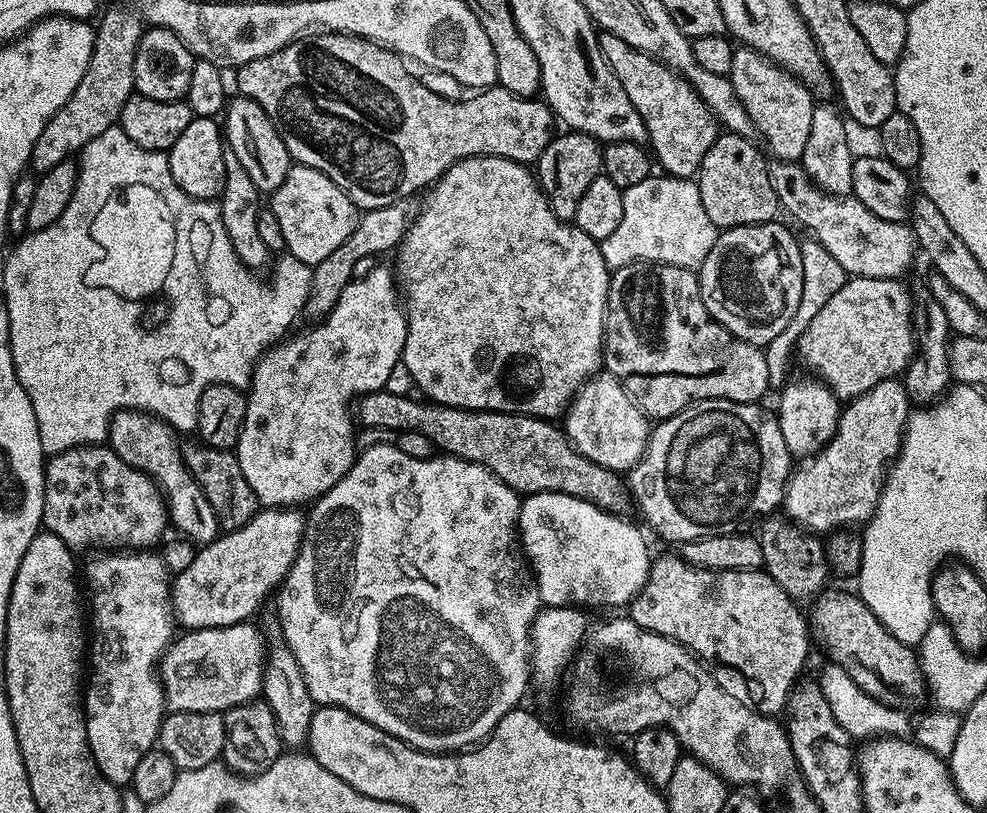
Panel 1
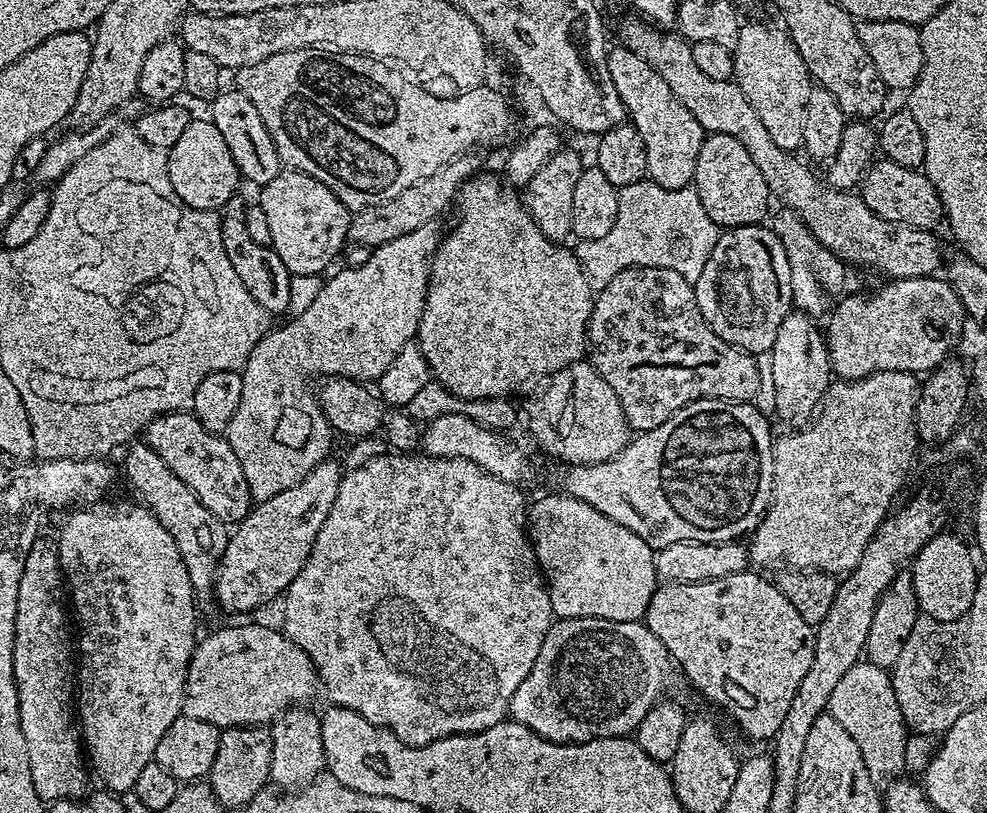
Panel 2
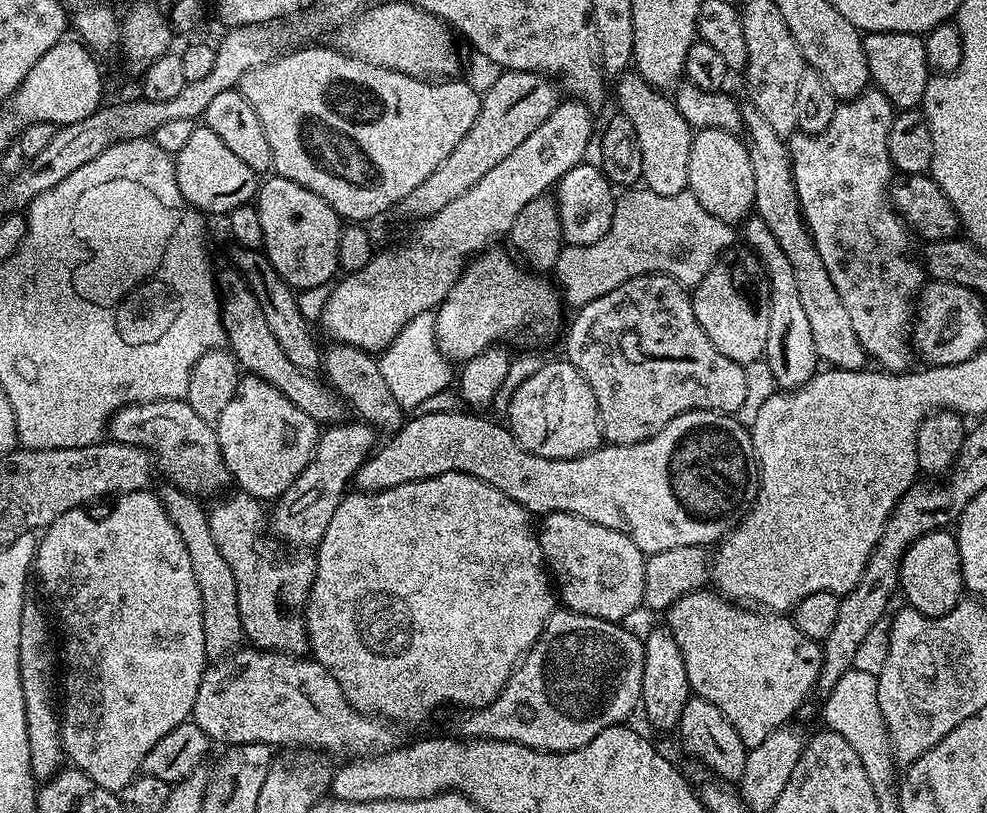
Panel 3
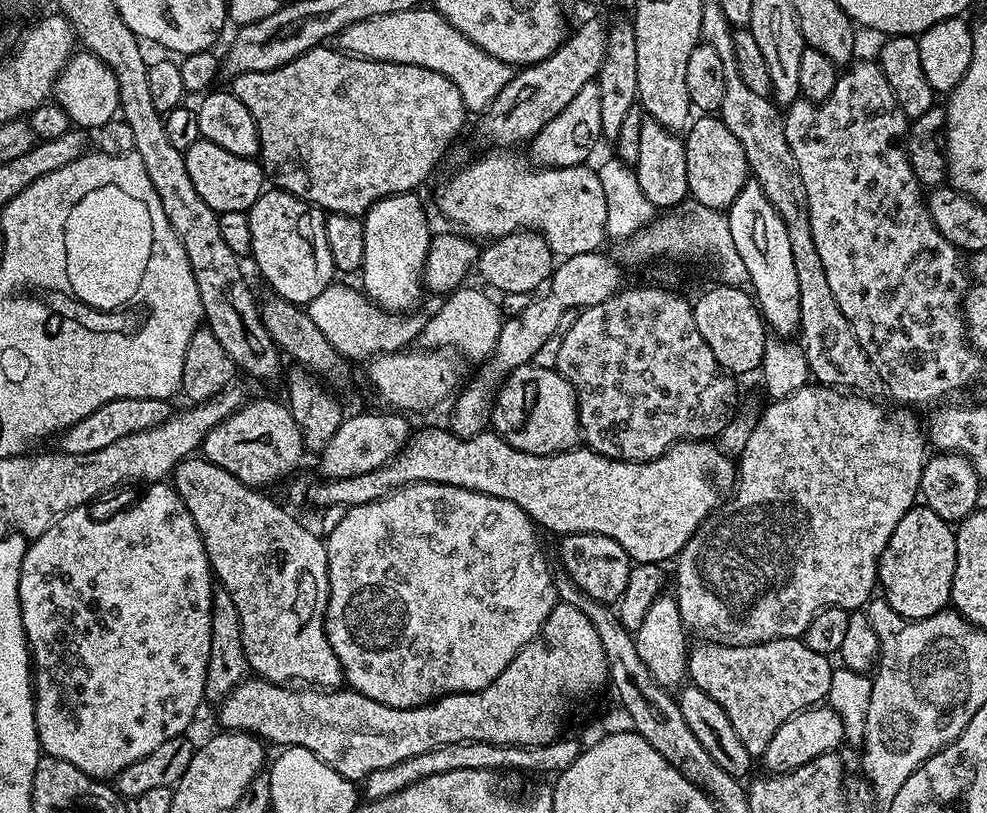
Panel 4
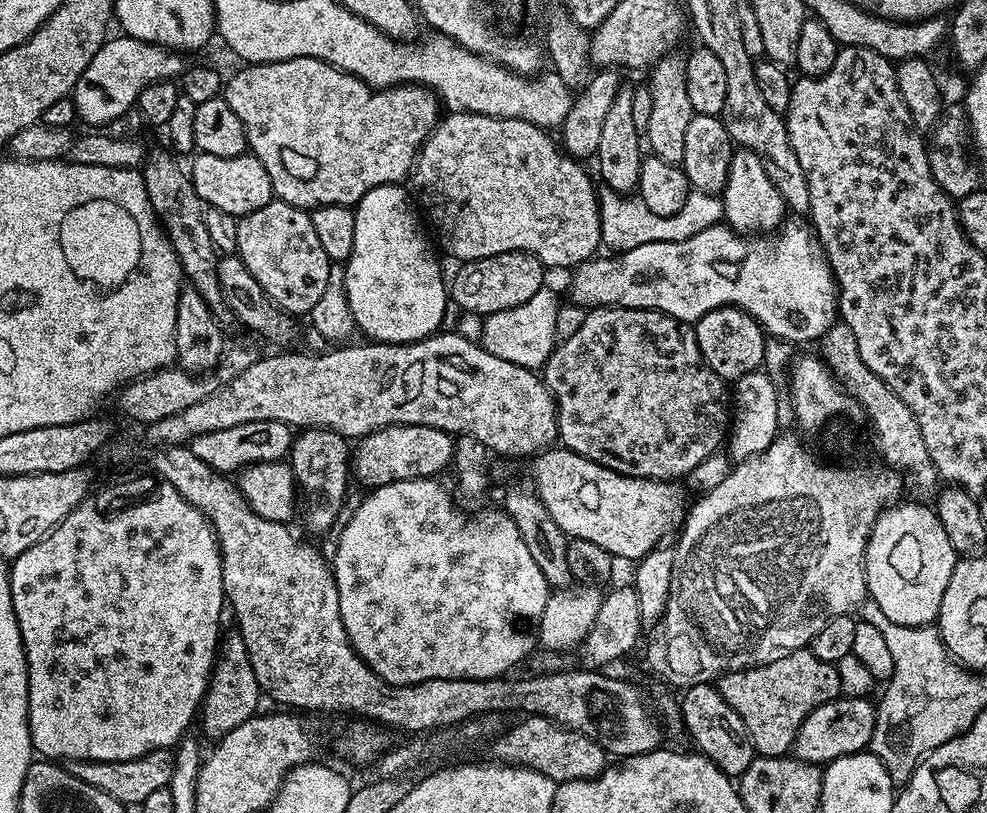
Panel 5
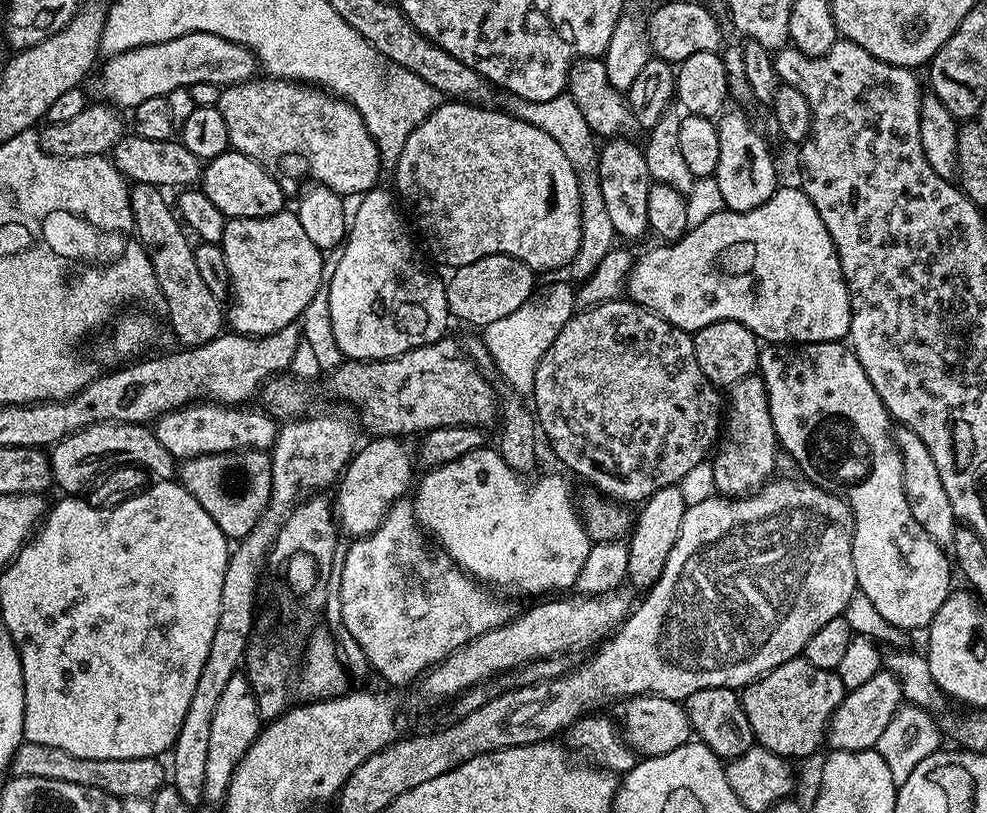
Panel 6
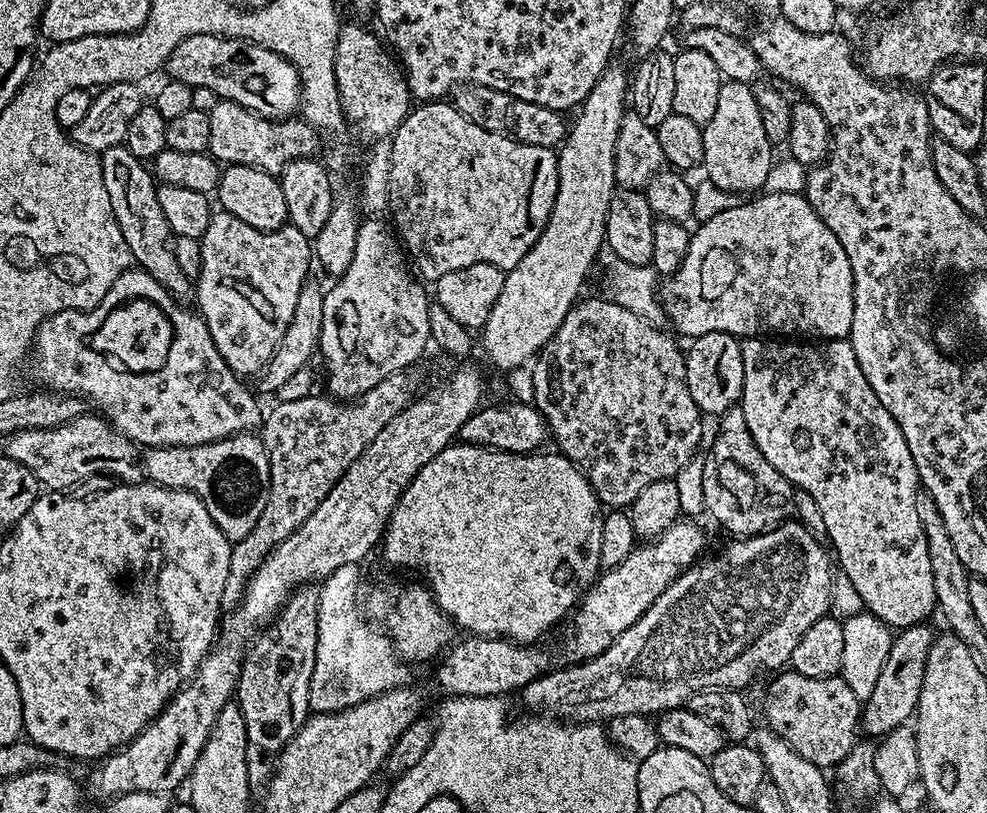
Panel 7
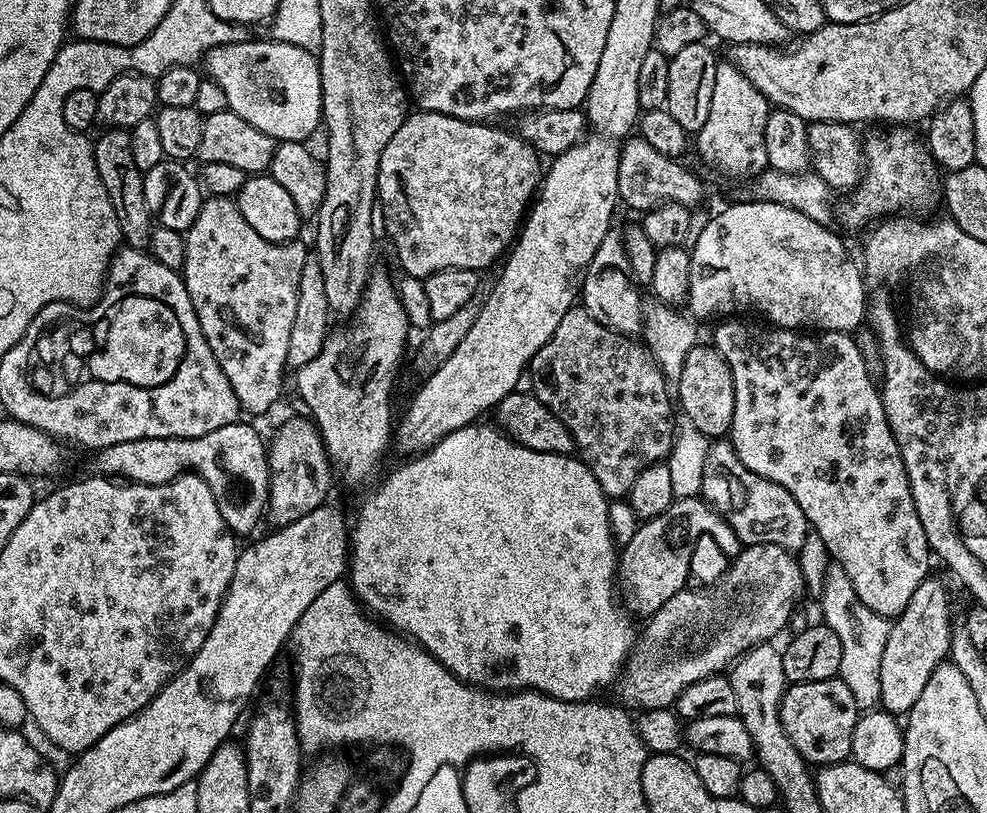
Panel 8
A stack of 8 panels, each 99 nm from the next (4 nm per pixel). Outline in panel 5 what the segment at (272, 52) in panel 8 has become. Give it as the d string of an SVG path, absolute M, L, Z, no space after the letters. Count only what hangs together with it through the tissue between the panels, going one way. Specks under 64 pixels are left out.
M125 34L117 35L105 39L98 54L90 58L90 66L86 66L74 89L77 117L81 121L85 120L88 126L108 126L104 124L126 115L131 108L133 111L146 86L159 80L179 77L186 67L185 61L180 61L181 57L175 51L158 44L135 40Z

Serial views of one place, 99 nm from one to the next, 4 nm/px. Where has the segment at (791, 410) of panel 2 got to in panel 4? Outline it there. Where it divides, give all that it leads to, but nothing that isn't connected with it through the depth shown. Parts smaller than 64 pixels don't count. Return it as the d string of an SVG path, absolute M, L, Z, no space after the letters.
M755 182L742 186L738 198L734 198L727 208L726 215L734 247L749 271L750 288L765 325L778 337L795 337L800 330L800 291L798 274L794 271L794 254L790 251L790 234L786 234L786 222L778 218L778 210L770 206L770 198L766 198L762 186Z

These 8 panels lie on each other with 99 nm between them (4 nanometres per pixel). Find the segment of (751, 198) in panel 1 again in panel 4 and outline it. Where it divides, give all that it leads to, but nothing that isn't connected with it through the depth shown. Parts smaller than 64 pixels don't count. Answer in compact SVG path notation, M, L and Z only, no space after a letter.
M716 114L697 115L689 123L683 142L686 182L691 199L702 206L727 210L734 198L738 198L742 186L750 180L750 169L746 162L746 150L742 150L742 142L730 134L726 122Z

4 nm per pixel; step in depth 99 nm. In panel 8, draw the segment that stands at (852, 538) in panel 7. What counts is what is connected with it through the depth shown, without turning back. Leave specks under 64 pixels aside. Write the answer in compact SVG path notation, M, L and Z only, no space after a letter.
M728 318L716 328L716 340L714 339L714 346L730 366L730 374L734 378L734 418L732 419L732 431L730 433L730 441L733 447L736 448L736 454L741 460L743 466L746 466L754 474L762 474L762 478L770 478L774 482L778 482L778 486L782 486L786 490L790 490L790 494L794 498L794 502L798 502L798 506L802 506L802 510L806 514L811 531L817 532L822 542L825 543L826 550L829 557L840 567L840 569L846 574L846 578L850 578L850 582L854 586L854 590L858 594L858 598L866 606L870 606L870 610L874 610L879 616L887 616L889 618L895 618L900 615L902 610L906 610L906 606L914 598L914 592L918 590L918 586L922 581L929 579L930 572L928 572L928 556L930 560L930 549L928 546L928 539L926 534L922 530L922 522L918 522L918 510L914 510L914 498L910 494L910 482L908 481L908 475L904 469L904 463L902 462L902 454L898 450L898 441L894 438L894 434L890 430L888 425L888 419L886 418L886 410L884 409L884 403L880 401L880 389L877 381L872 381L872 376L868 373L868 364L864 361L864 356L860 353L860 348L851 340L852 336L847 332L829 332L821 331L819 334L801 334L799 331L791 328L779 328L775 326L765 326L763 328L760 324L747 324L747 319L744 318Z

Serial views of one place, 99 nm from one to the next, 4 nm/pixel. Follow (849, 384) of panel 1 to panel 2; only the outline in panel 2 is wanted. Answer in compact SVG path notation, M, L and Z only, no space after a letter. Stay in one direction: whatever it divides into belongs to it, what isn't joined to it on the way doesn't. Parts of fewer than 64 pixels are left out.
M935 275L889 279L869 296L848 296L836 304L826 324L828 361L840 380L861 380L875 372L910 372L927 374L953 355L952 347L960 340L966 325L966 313L958 294L948 285L947 279Z

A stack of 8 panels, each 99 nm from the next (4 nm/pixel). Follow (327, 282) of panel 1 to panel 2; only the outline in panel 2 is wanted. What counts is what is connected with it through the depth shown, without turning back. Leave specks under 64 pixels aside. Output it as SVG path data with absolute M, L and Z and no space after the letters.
M465 154L446 162L442 170L434 170L430 178L422 178L422 182L414 182L407 190L402 190L398 198L390 198L386 202L378 202L369 208L361 208L352 216L348 227L348 240L354 244L375 246L394 242L394 238L402 238L402 234L410 234L410 230L418 230L418 226L433 223L448 208L448 203L457 199L460 188L481 171L482 164L476 154Z

